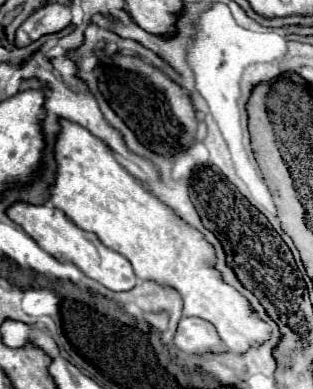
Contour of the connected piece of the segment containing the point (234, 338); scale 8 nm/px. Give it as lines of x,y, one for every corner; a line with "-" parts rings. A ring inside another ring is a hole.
61,120
55,158
59,168
49,202
65,212
81,230
93,232
107,248
123,254
133,264
139,280
153,280
175,288
183,298
183,314
209,320
233,354
245,354
251,346
261,346
269,340
271,322
261,320
249,300
221,278
215,268
217,256
213,244
145,190
115,160
111,148
101,138
79,124

